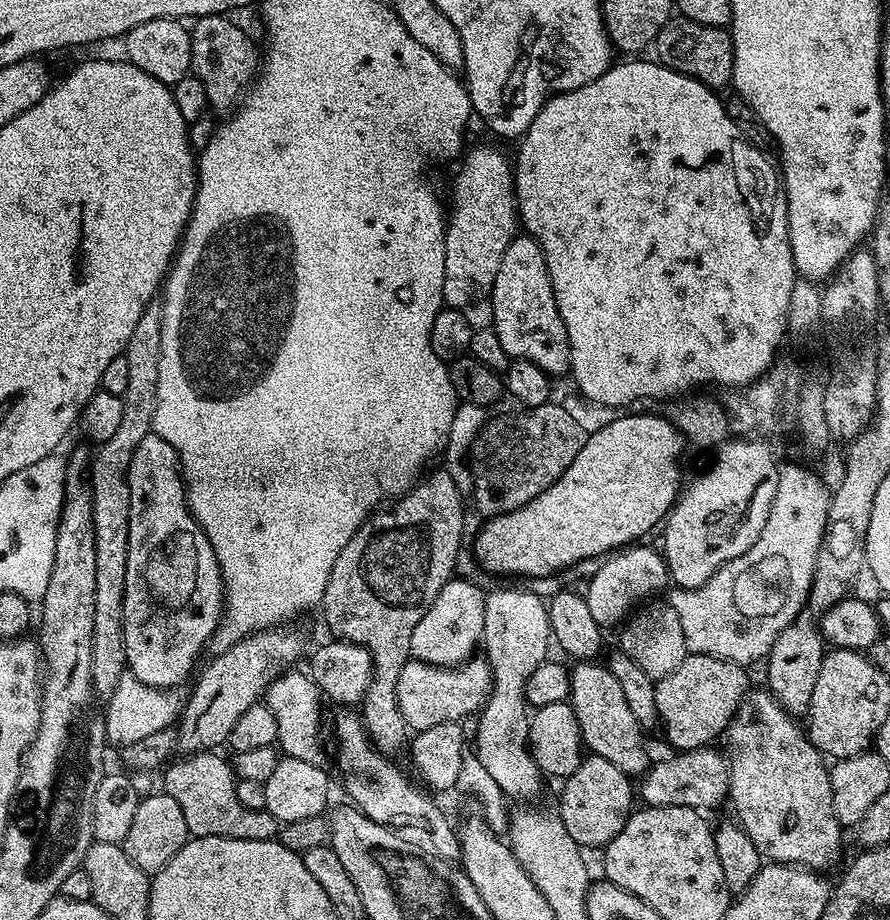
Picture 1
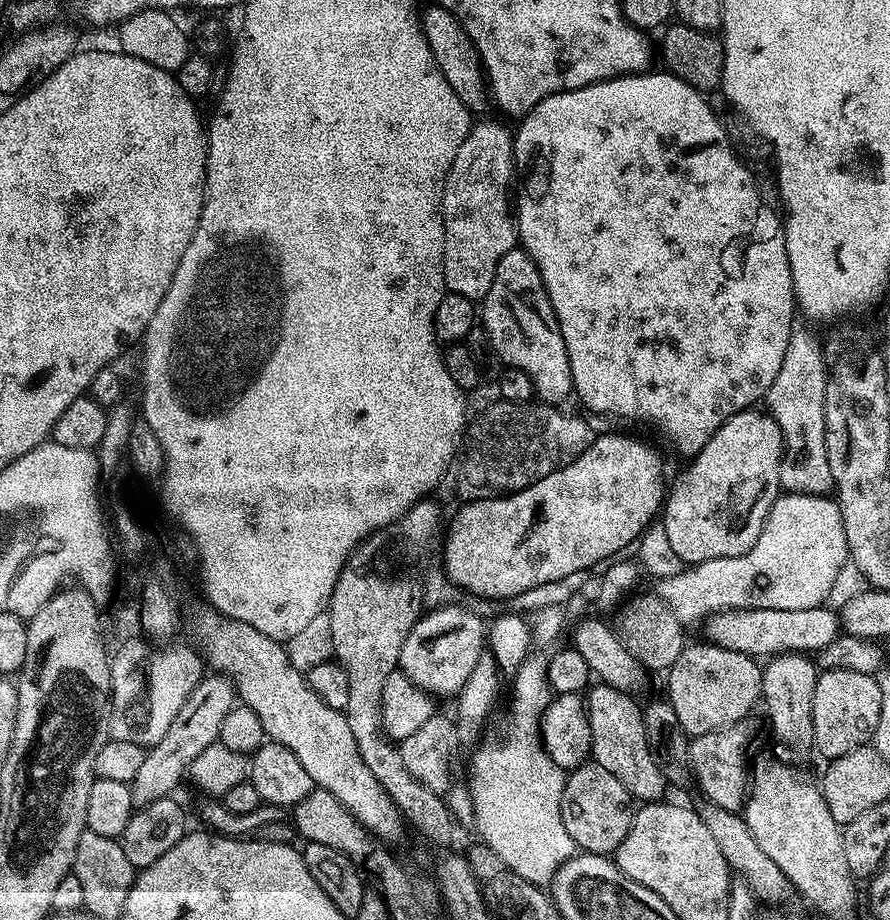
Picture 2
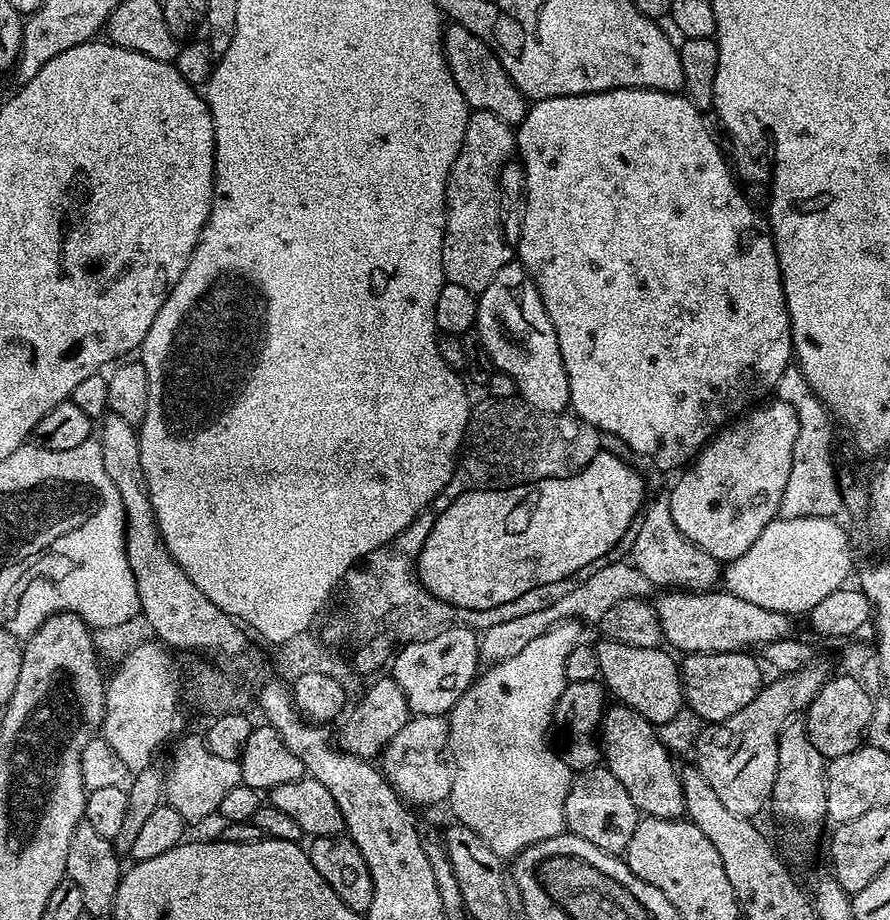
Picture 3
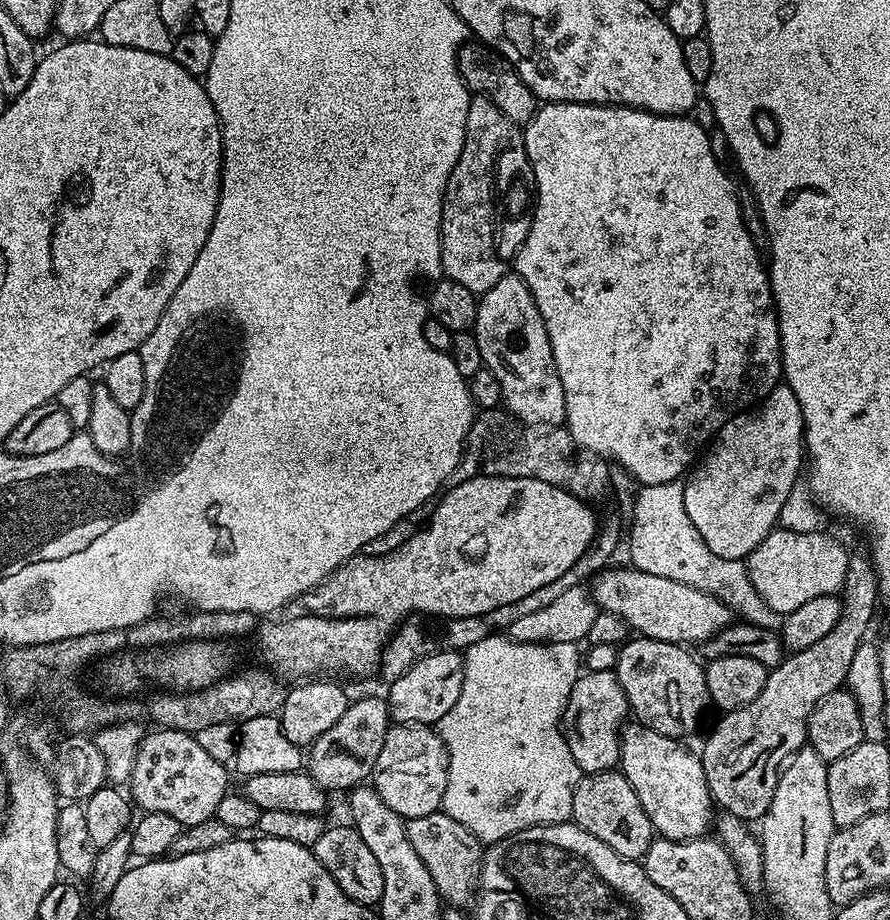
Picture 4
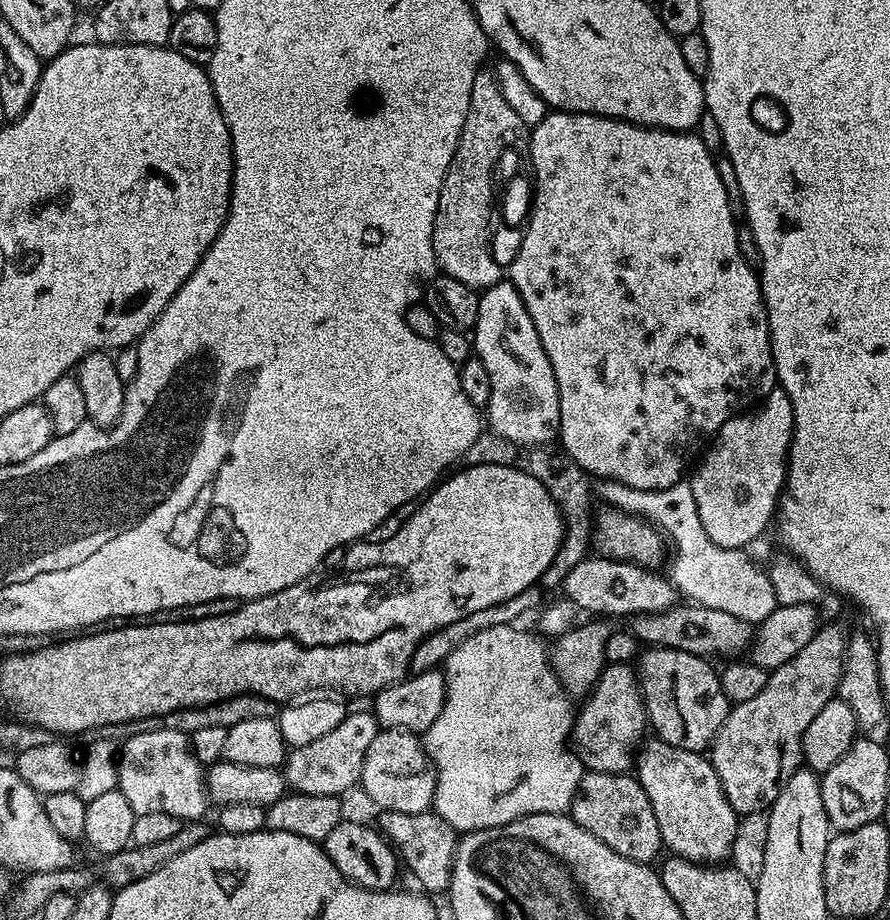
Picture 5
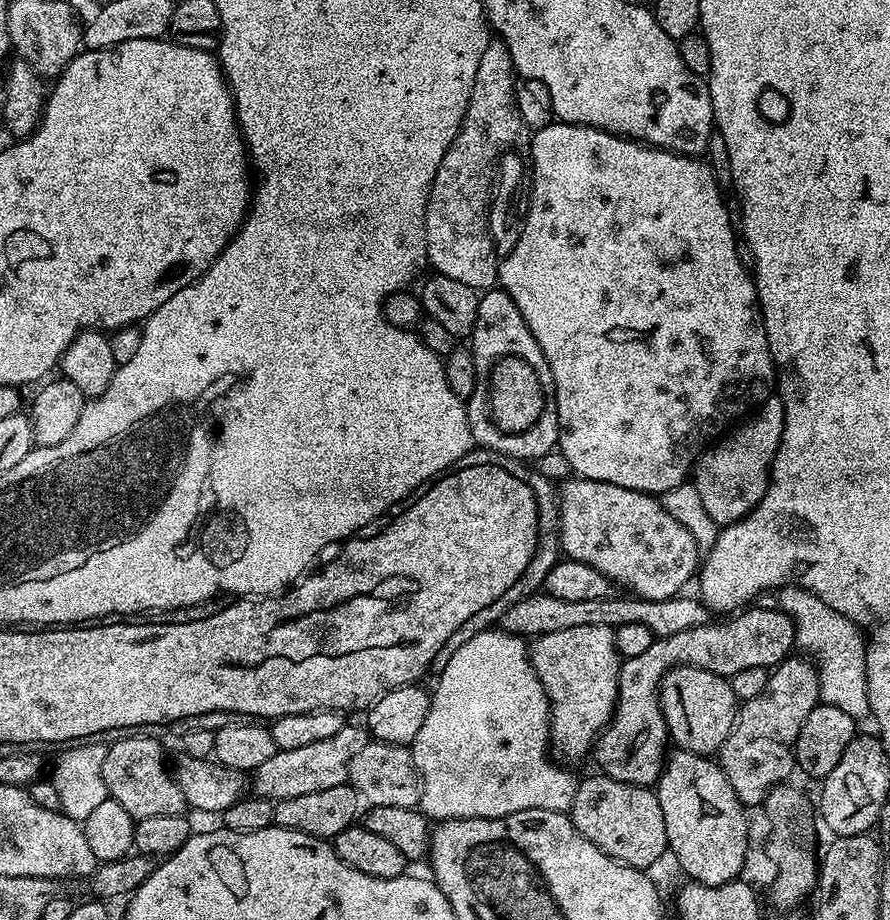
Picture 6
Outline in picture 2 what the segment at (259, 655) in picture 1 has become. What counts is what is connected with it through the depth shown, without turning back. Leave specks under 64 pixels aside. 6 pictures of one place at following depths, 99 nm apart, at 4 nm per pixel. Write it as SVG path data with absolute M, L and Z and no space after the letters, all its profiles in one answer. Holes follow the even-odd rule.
M208 674L208 677L197 683L196 688L178 710L178 718L166 730L162 742L151 745L144 756L144 762L138 774L134 774L131 782L132 802L136 808L144 808L150 802L158 802L162 798L172 796L179 786L180 779L189 775L193 762L206 750L206 746L217 743L220 739L222 722L226 714L237 703L236 689L229 677L223 674Z

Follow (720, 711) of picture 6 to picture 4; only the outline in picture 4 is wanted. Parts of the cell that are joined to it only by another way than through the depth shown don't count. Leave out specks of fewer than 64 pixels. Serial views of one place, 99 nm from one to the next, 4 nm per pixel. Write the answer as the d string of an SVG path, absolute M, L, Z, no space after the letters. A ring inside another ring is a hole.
M648 636L619 645L614 671L628 699L631 715L645 728L663 736L685 738L699 726L704 711L710 708L705 665L688 652L691 651L687 647L651 640Z

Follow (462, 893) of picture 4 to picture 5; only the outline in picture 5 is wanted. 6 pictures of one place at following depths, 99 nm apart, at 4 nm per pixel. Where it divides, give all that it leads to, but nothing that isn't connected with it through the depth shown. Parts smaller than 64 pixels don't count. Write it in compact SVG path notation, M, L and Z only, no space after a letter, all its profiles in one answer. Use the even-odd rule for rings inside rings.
M434 810L418 814L402 814L401 812L381 811L378 831L395 849L397 857L412 871L412 876L421 884L425 893L447 893L448 883L452 877L452 863L456 853L458 833L451 828Z

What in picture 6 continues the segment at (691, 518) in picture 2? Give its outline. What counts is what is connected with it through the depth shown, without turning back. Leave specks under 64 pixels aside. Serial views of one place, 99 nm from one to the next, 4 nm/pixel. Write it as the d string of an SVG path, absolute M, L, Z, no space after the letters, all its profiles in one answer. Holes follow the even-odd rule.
M773 394L755 409L754 414L737 423L727 435L701 452L700 459L694 465L694 483L707 513L716 525L738 522L758 506L768 489L772 463L782 442L783 429L784 404L779 395Z

